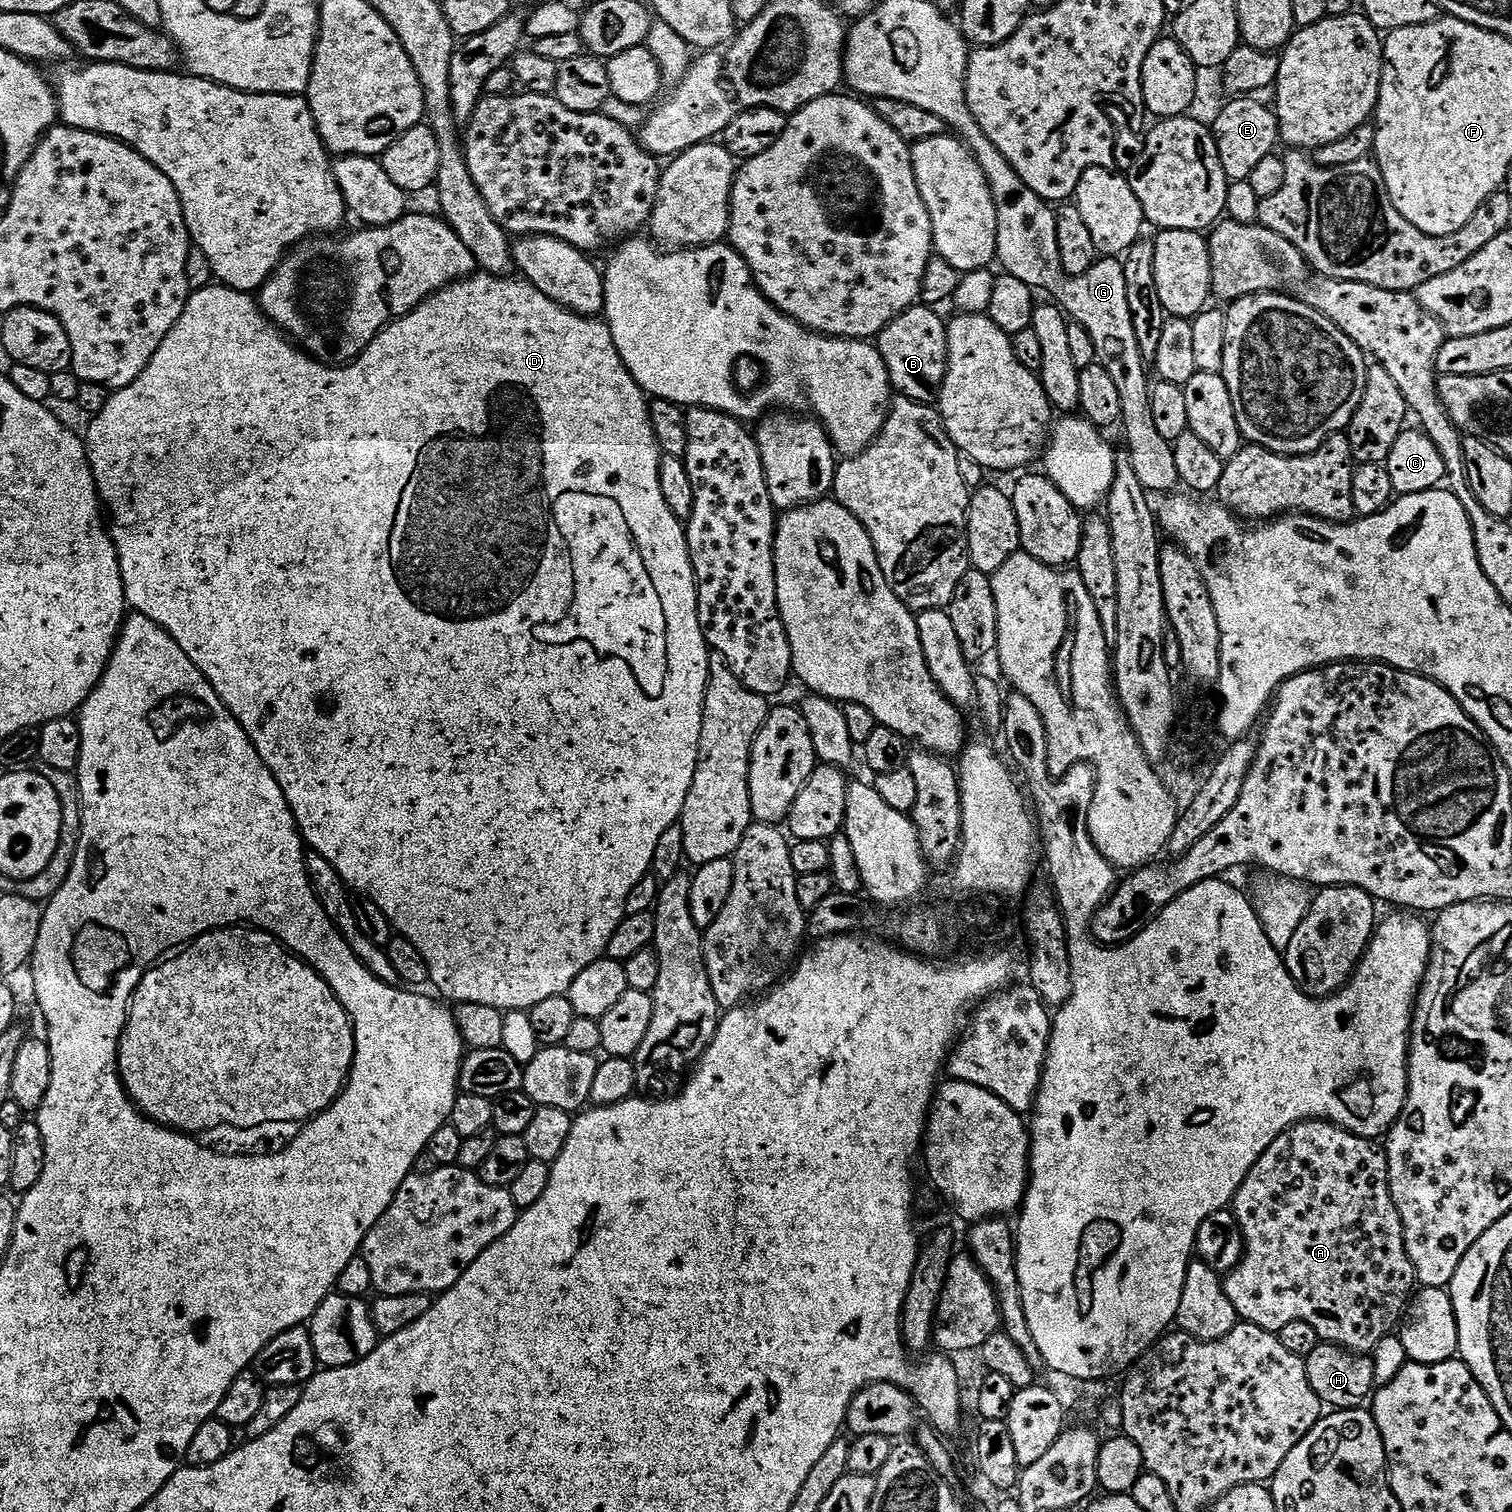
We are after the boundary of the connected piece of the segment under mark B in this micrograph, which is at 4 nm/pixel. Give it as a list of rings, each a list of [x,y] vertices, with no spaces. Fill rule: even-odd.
[[[930,306],[926,312],[905,311],[904,320],[900,324],[887,324],[878,337],[878,347],[881,358],[884,359],[886,370],[889,372],[889,382],[901,396],[910,400],[917,400],[919,404],[931,405],[939,397],[940,387],[944,385],[944,375],[948,373],[948,330],[946,320],[937,313],[935,307]]]

